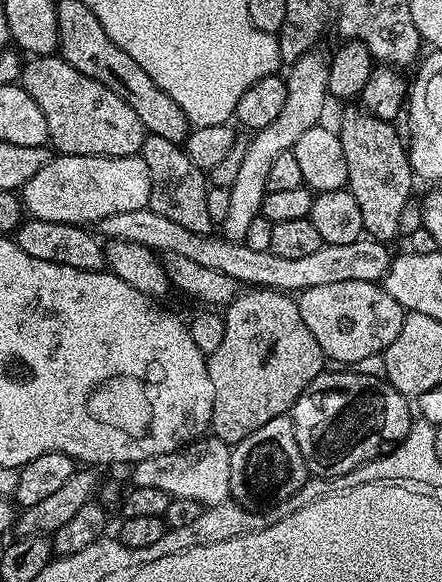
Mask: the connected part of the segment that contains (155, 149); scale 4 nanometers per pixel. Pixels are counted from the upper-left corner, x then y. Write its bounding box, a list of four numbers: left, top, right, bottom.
[140,135,212,234]

